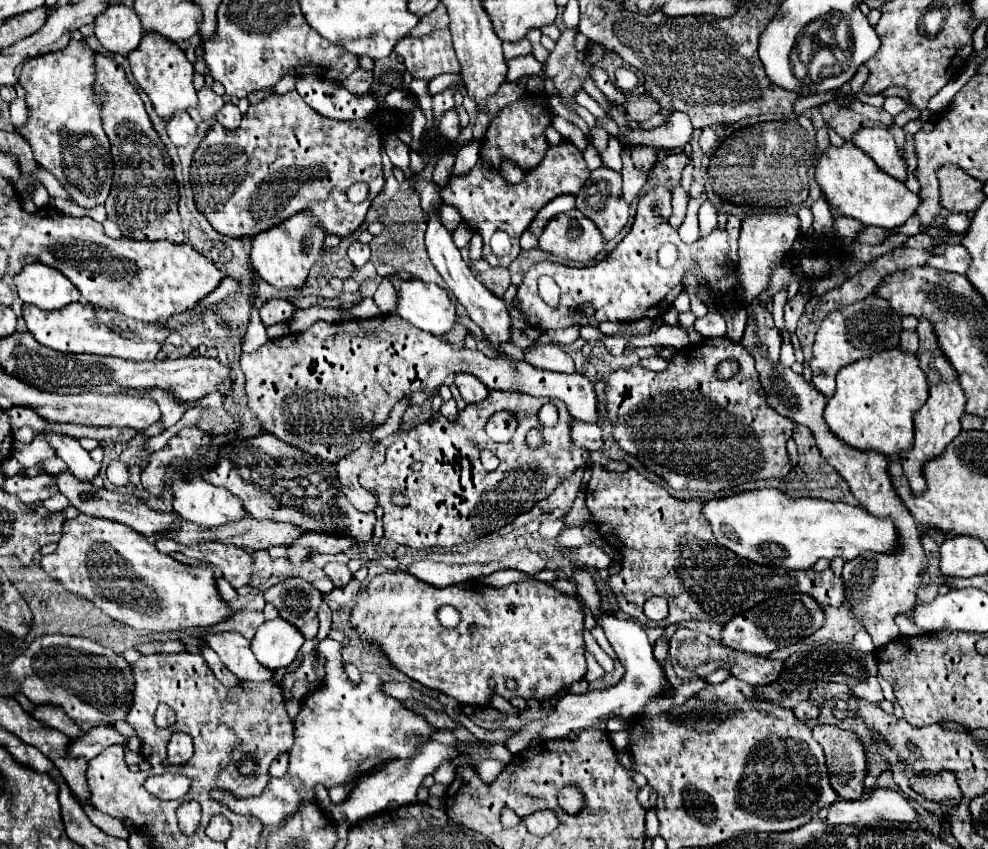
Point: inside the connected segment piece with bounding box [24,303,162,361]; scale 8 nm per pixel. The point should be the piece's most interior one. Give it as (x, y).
(75, 329)

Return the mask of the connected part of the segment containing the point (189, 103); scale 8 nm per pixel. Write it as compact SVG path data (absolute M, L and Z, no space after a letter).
M144 33L138 49L134 49L128 55L130 69L134 73L136 83L146 91L150 97L154 111L166 121L174 111L190 109L198 105L196 89L192 87L192 77L194 77L194 65L186 59L184 51L176 45L170 43L170 39L162 37L160 33Z

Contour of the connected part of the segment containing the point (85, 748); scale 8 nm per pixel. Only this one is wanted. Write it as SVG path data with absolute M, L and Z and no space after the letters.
M98 725L98 727L90 729L82 739L74 739L70 743L70 757L94 759L106 747L110 747L110 745L126 747L126 743L128 743L128 737L118 733L114 725Z

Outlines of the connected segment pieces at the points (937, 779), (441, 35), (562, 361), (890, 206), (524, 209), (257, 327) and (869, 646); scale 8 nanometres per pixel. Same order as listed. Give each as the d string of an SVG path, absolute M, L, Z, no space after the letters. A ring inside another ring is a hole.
M940 771L936 775L916 775L910 779L910 787L924 799L936 801L948 809L958 805L962 799L958 781L950 771Z
M436 29L418 39L404 37L394 47L394 53L404 59L406 71L414 79L430 81L442 73L460 73L448 29Z
M536 345L524 349L524 359L546 371L560 371L560 373L574 373L574 361L560 345Z
M852 141L842 147L830 145L826 153L820 155L816 163L816 183L822 189L826 201L838 209L840 215L862 221L864 225L894 229L902 227L908 217L912 217L920 205L920 195L908 191L908 187L884 173L862 149Z
M570 143L550 145L550 149L546 151L546 157L542 159L542 165L538 165L538 169L526 171L526 177L516 185L504 181L498 169L490 169L488 163L482 161L482 157L478 157L478 163L466 175L448 179L446 187L442 189L442 203L456 207L462 221L468 223L472 231L482 235L482 241L484 241L482 259L486 259L492 267L510 267L510 263L522 251L518 245L518 237L530 225L536 213L554 197L560 197L560 195L576 197L588 177L590 177L590 169L582 153ZM496 231L504 231L512 237L512 251L504 257L494 255L490 249L490 237Z
M252 279L252 293L249 295L251 314L249 325L246 328L245 341L242 346L242 353L250 354L257 351L266 341L269 340L266 327L263 325L258 308L255 307L254 301L258 292L258 280Z
M858 631L856 635L854 635L854 647L858 647L858 649L862 649L864 653L874 653L874 643L872 643L872 637L866 633L866 631Z

